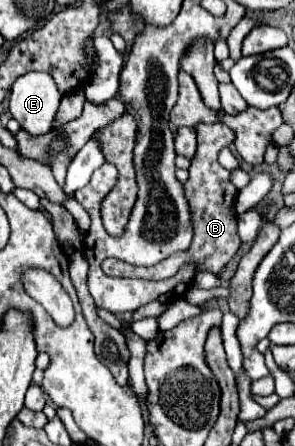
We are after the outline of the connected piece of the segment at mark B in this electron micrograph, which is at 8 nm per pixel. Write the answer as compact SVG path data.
M222 121L216 123L200 123L196 125L198 133L198 149L192 157L190 165L190 179L186 181L186 199L190 203L190 213L194 221L194 241L192 247L186 252L172 255L154 266L139 267L114 258L105 259L102 262L102 269L110 277L136 278L148 280L163 280L172 277L186 263L196 267L196 273L210 271L214 275L220 275L220 271L226 267L226 263L236 255L240 249L240 239L236 233L236 215L232 211L232 205L236 201L238 189L230 185L230 171L226 171L218 163L218 151L226 145L230 145L236 139L236 133L222 125Z

